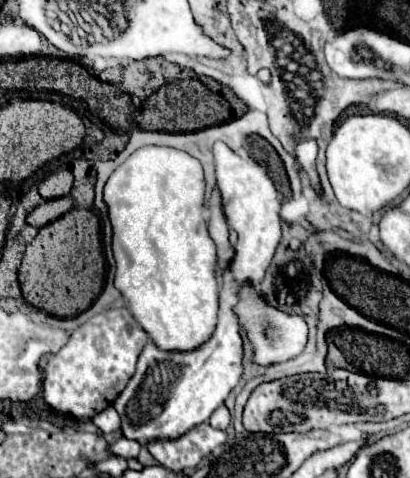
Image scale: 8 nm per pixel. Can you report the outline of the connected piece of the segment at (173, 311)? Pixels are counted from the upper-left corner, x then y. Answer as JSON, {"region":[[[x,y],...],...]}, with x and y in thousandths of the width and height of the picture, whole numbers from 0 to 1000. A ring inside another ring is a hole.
{"region":[[[351,305],[293,343],[254,389],[254,423],[268,435],[278,477],[273,527],[283,540],[278,598],[298,611],[312,644],[366,711],[405,736],[483,732],[527,686],[532,582],[527,510],[517,506],[498,456],[498,360],[478,331],[454,318]]]}

